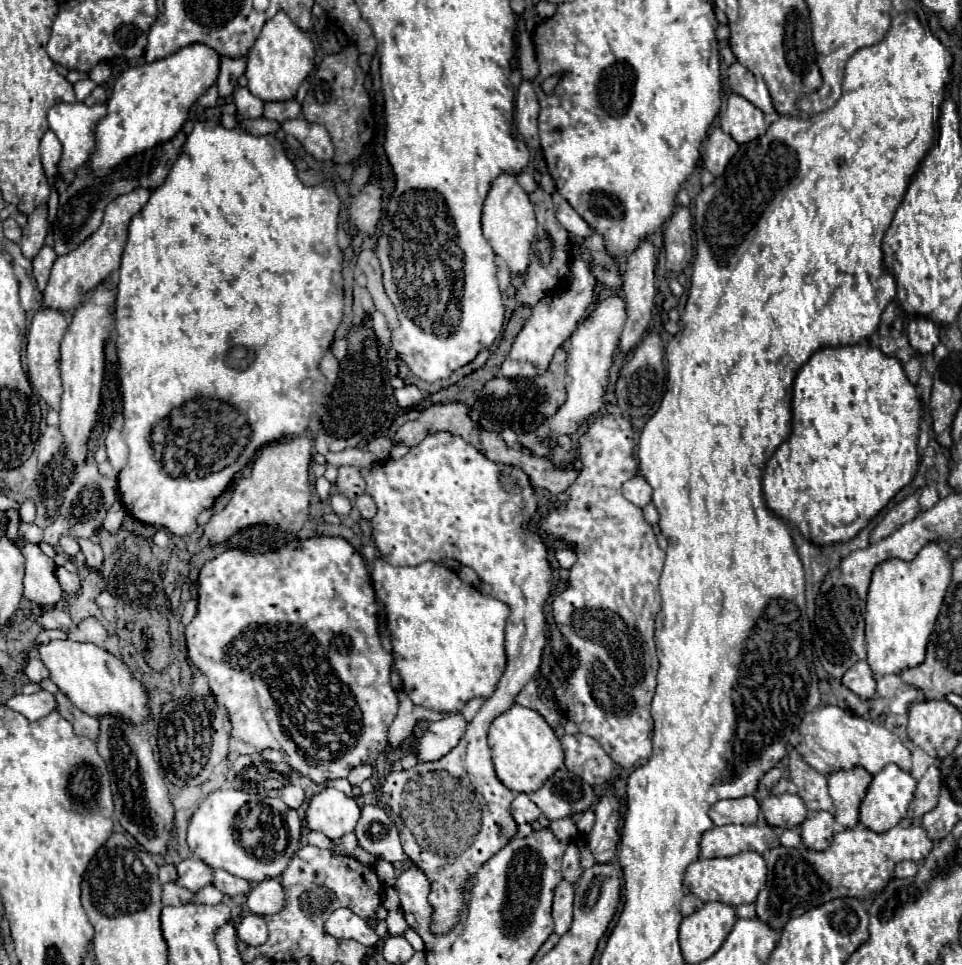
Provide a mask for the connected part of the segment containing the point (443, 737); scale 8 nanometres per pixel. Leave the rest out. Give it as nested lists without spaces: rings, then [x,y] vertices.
[[[450,714],[444,720],[432,722],[426,734],[416,744],[416,758],[420,762],[434,762],[444,758],[462,738],[466,720],[460,714]]]

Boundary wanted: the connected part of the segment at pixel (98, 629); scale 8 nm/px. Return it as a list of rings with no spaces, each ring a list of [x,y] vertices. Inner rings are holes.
[[[90,620],[90,624],[82,624],[82,626],[76,626],[68,638],[86,638],[86,642],[92,642],[92,644],[98,644],[102,646],[102,642],[108,638],[106,630],[96,622],[96,620]]]

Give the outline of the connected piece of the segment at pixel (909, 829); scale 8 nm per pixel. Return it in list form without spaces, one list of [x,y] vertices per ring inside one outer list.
[[[858,824],[854,830],[834,834],[830,848],[816,852],[804,846],[772,848],[768,854],[768,882],[756,898],[756,912],[762,922],[774,930],[782,930],[790,918],[802,916],[806,910],[822,906],[836,898],[870,898],[880,894],[894,876],[894,866],[902,860],[922,862],[928,858],[932,842],[922,826],[894,826],[888,832],[872,832]]]

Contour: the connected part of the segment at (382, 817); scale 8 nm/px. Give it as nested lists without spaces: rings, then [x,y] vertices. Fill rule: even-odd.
[[[364,806],[360,822],[356,824],[356,836],[360,846],[376,858],[388,862],[404,862],[408,856],[402,850],[398,828],[392,818],[380,806]]]

